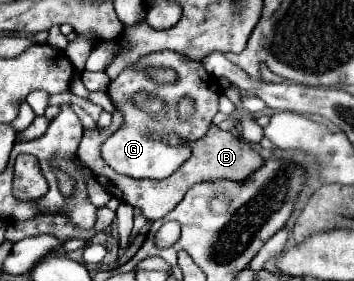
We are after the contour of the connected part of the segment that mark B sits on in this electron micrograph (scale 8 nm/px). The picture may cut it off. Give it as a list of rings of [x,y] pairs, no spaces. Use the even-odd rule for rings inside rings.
[[[113,112],[113,122],[111,122],[109,128],[105,128],[105,130],[85,130],[81,144],[79,144],[79,150],[77,150],[77,158],[81,160],[81,164],[85,164],[95,174],[97,182],[103,184],[107,192],[111,192],[111,195],[121,202],[137,208],[149,222],[167,216],[179,204],[179,200],[183,200],[183,196],[187,194],[187,190],[193,184],[207,182],[207,180],[213,180],[213,178],[245,180],[245,178],[251,176],[253,170],[257,170],[263,164],[263,158],[247,142],[233,136],[231,132],[223,132],[221,128],[211,126],[211,130],[207,132],[205,138],[191,142],[191,158],[173,176],[169,176],[165,180],[133,180],[129,176],[121,176],[115,170],[111,170],[99,154],[101,142],[107,140],[113,132],[117,132],[121,124],[123,124],[121,112]]]

